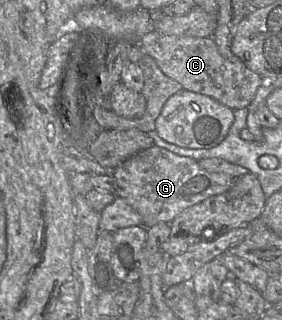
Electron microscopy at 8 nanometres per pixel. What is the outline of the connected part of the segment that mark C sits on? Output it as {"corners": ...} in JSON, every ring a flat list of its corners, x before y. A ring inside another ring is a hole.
{"corners":[[151,30,140,39,140,47,156,61,166,76,177,81,184,90,209,96,232,110,247,108,262,83,263,78,241,60,225,59,213,37,166,35]]}

